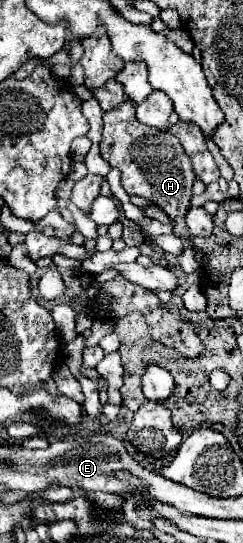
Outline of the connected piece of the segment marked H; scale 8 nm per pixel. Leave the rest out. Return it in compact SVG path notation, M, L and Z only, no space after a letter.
M124 101L124 105L120 105L120 109L112 109L112 111L106 111L104 113L104 131L102 131L102 139L100 139L100 155L102 155L102 159L104 161L108 161L112 167L116 167L116 169L120 169L120 173L122 173L122 187L126 189L126 193L128 195L140 195L140 197L146 197L150 203L154 203L154 205L158 205L160 209L164 209L166 211L166 215L170 215L176 223L174 223L174 233L176 235L180 235L180 237L186 237L188 241L190 241L190 245L194 247L194 243L192 243L192 237L190 237L190 233L186 231L186 227L184 227L184 215L186 215L186 211L188 211L188 207L190 207L190 197L192 197L192 183L194 183L194 173L192 173L192 165L190 165L190 159L188 159L188 155L184 153L184 149L180 147L180 143L178 143L178 139L174 137L174 135L170 135L170 133L166 133L166 131L162 131L162 129L156 129L156 127L148 127L148 125L140 125L138 121L136 121L136 117L134 117L134 103L132 101Z

